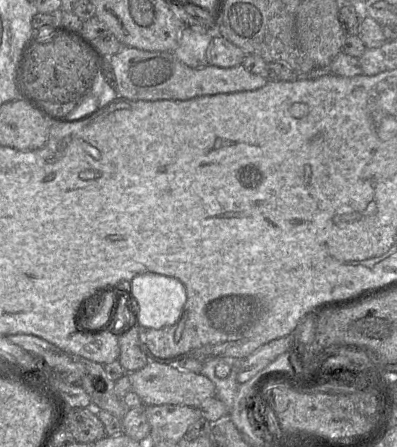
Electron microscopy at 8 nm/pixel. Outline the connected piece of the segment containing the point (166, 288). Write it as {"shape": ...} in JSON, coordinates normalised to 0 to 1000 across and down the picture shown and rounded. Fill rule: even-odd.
{"shape":[[[360,611],[340,617],[327,640],[348,729],[406,736],[456,711],[471,658],[451,624]]]}

